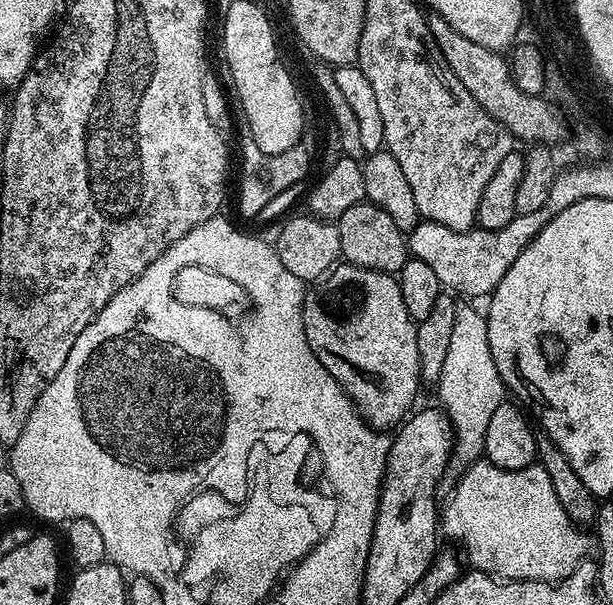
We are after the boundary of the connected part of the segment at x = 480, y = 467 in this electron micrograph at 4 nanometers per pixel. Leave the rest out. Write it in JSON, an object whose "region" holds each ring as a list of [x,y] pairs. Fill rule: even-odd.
{"region":[[[479,294],[472,297],[471,303],[465,302],[457,307],[455,310],[455,326],[451,333],[451,342],[447,349],[447,359],[443,361],[443,374],[439,374],[439,382],[435,385],[435,392],[441,401],[439,401],[440,407],[443,409],[446,416],[449,417],[449,425],[453,427],[453,451],[449,458],[449,468],[452,471],[461,472],[464,468],[469,468],[461,476],[461,481],[457,484],[457,489],[453,492],[453,497],[449,501],[444,501],[443,507],[439,512],[439,528],[442,533],[445,532],[453,540],[458,540],[461,543],[460,551],[463,553],[464,559],[469,560],[474,569],[479,572],[487,572],[490,576],[498,577],[504,581],[506,580],[548,580],[550,582],[560,582],[565,579],[566,576],[570,576],[573,572],[577,571],[577,568],[581,565],[582,560],[586,559],[590,555],[589,552],[589,540],[584,536],[585,532],[580,527],[573,524],[571,518],[567,516],[563,506],[559,504],[559,499],[555,496],[555,489],[551,484],[547,471],[541,468],[541,465],[534,462],[527,468],[520,468],[519,470],[503,470],[499,466],[490,464],[488,460],[482,458],[485,455],[485,439],[487,438],[487,425],[491,423],[491,417],[495,415],[495,410],[499,410],[499,406],[506,403],[507,389],[503,378],[499,374],[499,366],[495,366],[495,358],[491,358],[491,342],[487,338],[487,317],[491,310],[491,295]]]}

